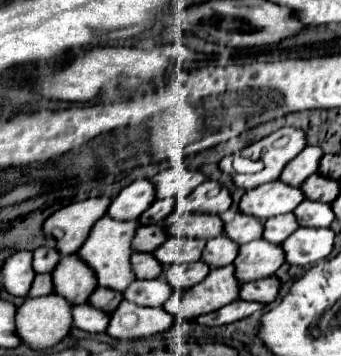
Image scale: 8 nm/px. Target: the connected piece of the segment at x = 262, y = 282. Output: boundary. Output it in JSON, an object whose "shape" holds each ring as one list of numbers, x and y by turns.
{"shape":[[278,276,260,278,260,280,254,280,254,282,240,286,240,298,242,300,254,300,254,302,264,302,264,304,274,302,278,292,280,292]]}

